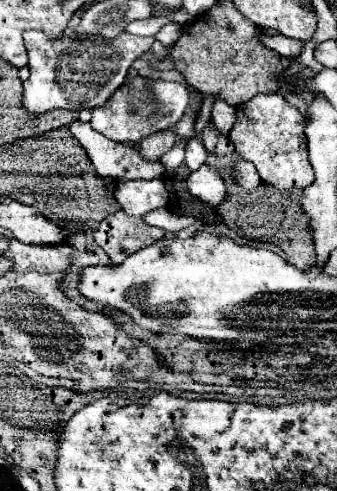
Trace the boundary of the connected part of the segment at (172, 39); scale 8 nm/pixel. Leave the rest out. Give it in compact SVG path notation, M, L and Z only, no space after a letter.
M168 23L168 25L164 25L164 27L162 27L154 37L156 37L156 41L160 41L162 45L172 47L172 45L180 39L180 35L182 35L182 25Z

